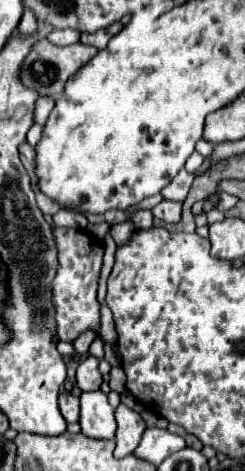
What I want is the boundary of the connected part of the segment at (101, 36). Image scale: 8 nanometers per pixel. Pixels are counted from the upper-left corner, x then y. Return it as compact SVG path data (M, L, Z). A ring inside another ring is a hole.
M102 28L102 30L98 30L98 32L86 32L86 34L82 34L82 36L80 36L80 42L82 42L82 44L96 46L98 50L102 50L102 48L108 44L108 38L110 38L108 30Z

